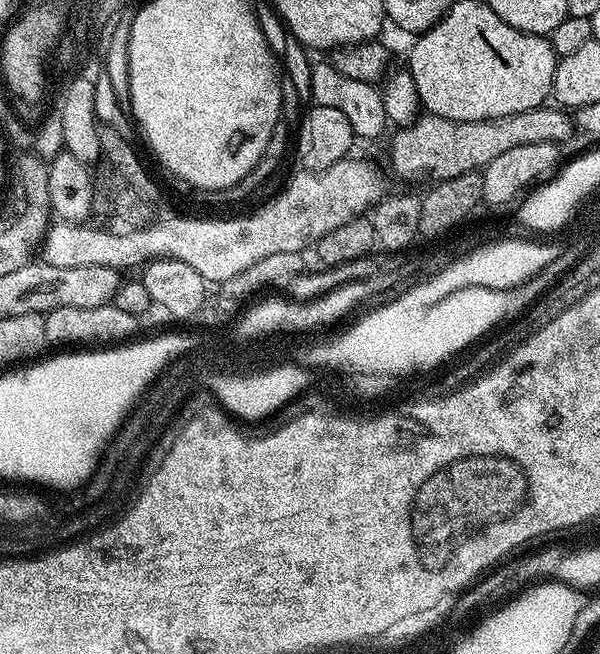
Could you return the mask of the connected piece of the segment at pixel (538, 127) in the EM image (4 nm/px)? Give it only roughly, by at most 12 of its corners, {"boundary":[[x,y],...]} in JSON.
{"boundary":[[559,106],[478,122],[421,114],[393,131],[392,172],[439,182],[530,142],[563,145]]}

